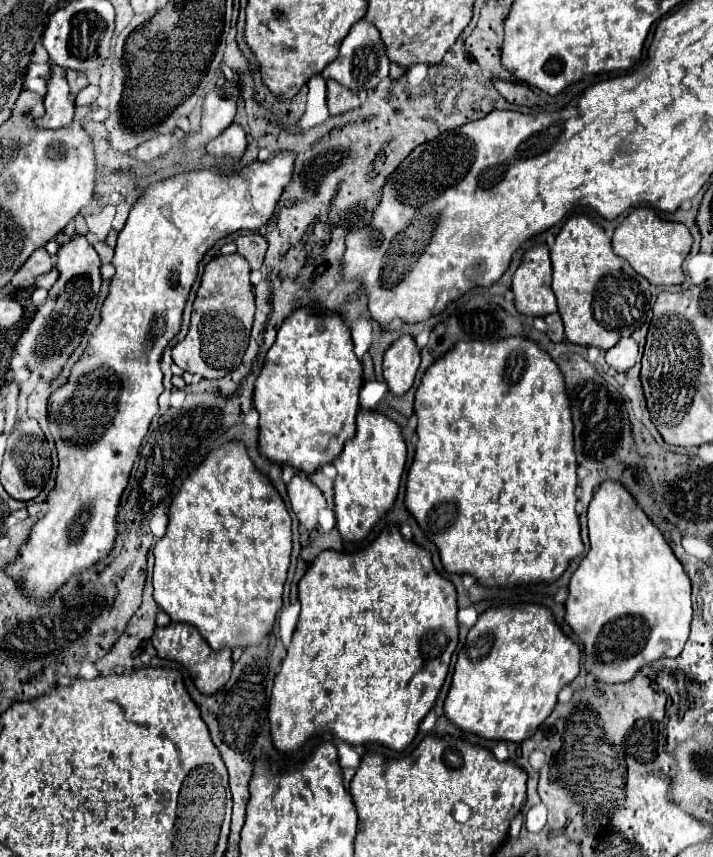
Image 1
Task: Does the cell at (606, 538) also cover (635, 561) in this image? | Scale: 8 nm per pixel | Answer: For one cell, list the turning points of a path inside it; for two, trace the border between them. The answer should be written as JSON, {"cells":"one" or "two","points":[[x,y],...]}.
{"cells":"one","points":[[621,534]]}

